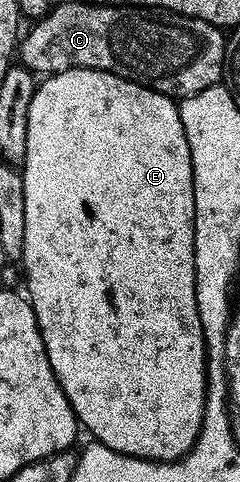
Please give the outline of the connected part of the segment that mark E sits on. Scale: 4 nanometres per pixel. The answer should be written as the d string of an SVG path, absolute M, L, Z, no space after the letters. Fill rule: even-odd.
M75 66L75 67L74 67L74 69L72 69L72 70L65 70L65 71L64 71L64 72L60 72L60 73L59 73L59 74L52 74L52 75L49 75L49 76L46 76L46 77L43 77L43 78L42 78L42 79L41 79L41 81L39 81L39 82L38 82L38 83L37 83L37 86L36 86L36 89L35 89L35 92L34 92L34 95L33 95L33 96L32 96L32 104L31 104L31 105L30 105L30 107L29 107L29 108L28 108L28 144L27 144L27 145L26 145L26 158L25 158L25 159L24 159L24 161L23 161L23 162L21 162L21 164L20 164L20 173L21 173L21 176L22 176L22 183L23 183L23 184L24 184L24 244L23 244L23 245L22 245L22 257L21 257L21 259L20 259L20 265L22 265L22 266L23 266L23 268L24 268L24 269L26 269L26 290L27 290L27 291L26 291L26 290L25 290L25 293L26 293L26 294L27 294L27 295L28 295L28 301L29 301L29 303L30 303L30 307L32 307L32 308L33 308L33 309L34 309L34 315L35 315L35 316L36 316L36 320L37 320L37 321L38 321L38 327L39 327L39 328L40 328L40 329L42 329L42 339L43 339L43 340L44 340L44 348L45 348L45 349L46 349L46 355L47 355L47 356L48 356L48 360L49 360L49 361L50 361L50 367L51 367L51 368L52 368L52 372L53 372L53 373L54 373L54 375L55 375L55 376L56 376L56 380L57 380L57 381L58 381L58 383L59 383L59 384L60 384L60 388L61 388L61 389L62 389L62 391L63 391L63 392L65 392L65 393L66 393L66 399L68 399L68 401L69 401L69 402L70 402L70 407L72 407L72 408L73 408L73 410L74 410L74 415L75 415L75 416L77 416L77 418L78 418L78 420L79 420L79 423L81 423L81 425L82 425L82 426L83 426L83 427L85 427L85 429L86 429L86 426L87 426L87 428L88 428L88 429L90 429L90 430L91 430L91 432L92 432L92 433L94 433L94 435L92 435L92 438L93 438L93 441L95 441L95 442L102 442L102 443L104 443L104 445L105 445L105 446L107 446L107 447L108 447L108 448L112 448L112 449L113 449L113 450L115 450L115 451L116 451L116 453L118 453L118 454L127 454L127 455L128 455L128 456L132 456L132 457L133 457L133 458L148 458L148 459L150 459L150 461L151 461L151 462L176 462L176 461L178 461L178 459L179 459L179 458L182 458L182 457L184 457L184 456L185 456L185 455L186 455L186 454L187 454L187 453L188 453L188 451L190 451L190 449L192 449L192 448L193 448L193 446L194 446L194 442L195 442L195 440L196 440L196 439L197 439L197 438L198 438L198 433L199 433L199 432L200 432L200 428L201 428L201 427L202 427L202 417L203 417L203 416L204 416L204 408L205 408L205 407L206 407L206 341L205 341L205 340L204 340L204 328L203 328L203 327L202 327L202 325L201 325L201 324L200 324L200 312L199 312L199 311L198 311L198 309L197 309L197 308L196 308L196 276L195 276L195 275L194 275L194 173L193 173L193 172L192 172L192 156L191 156L191 155L190 155L190 149L189 149L189 148L188 148L188 140L187 140L187 139L186 139L186 133L185 133L185 132L184 132L184 124L183 124L183 123L182 123L182 121L181 121L181 120L180 120L180 112L179 112L179 111L178 111L178 102L177 102L177 101L175 101L175 99L173 99L173 98L170 98L170 97L168 97L168 95L167 95L167 94L162 94L162 93L161 93L161 92L159 92L159 91L158 91L158 90L150 90L150 89L148 89L148 88L147 88L147 86L139 86L139 85L138 85L138 83L137 83L137 82L130 82L130 81L129 81L129 80L128 80L128 79L127 79L127 78L117 78L117 77L116 77L116 75L115 75L115 74L111 74L111 73L110 73L110 71L109 71L109 70L89 70L89 69L88 69L88 68L80 68L80 67L79 67L79 66Z

